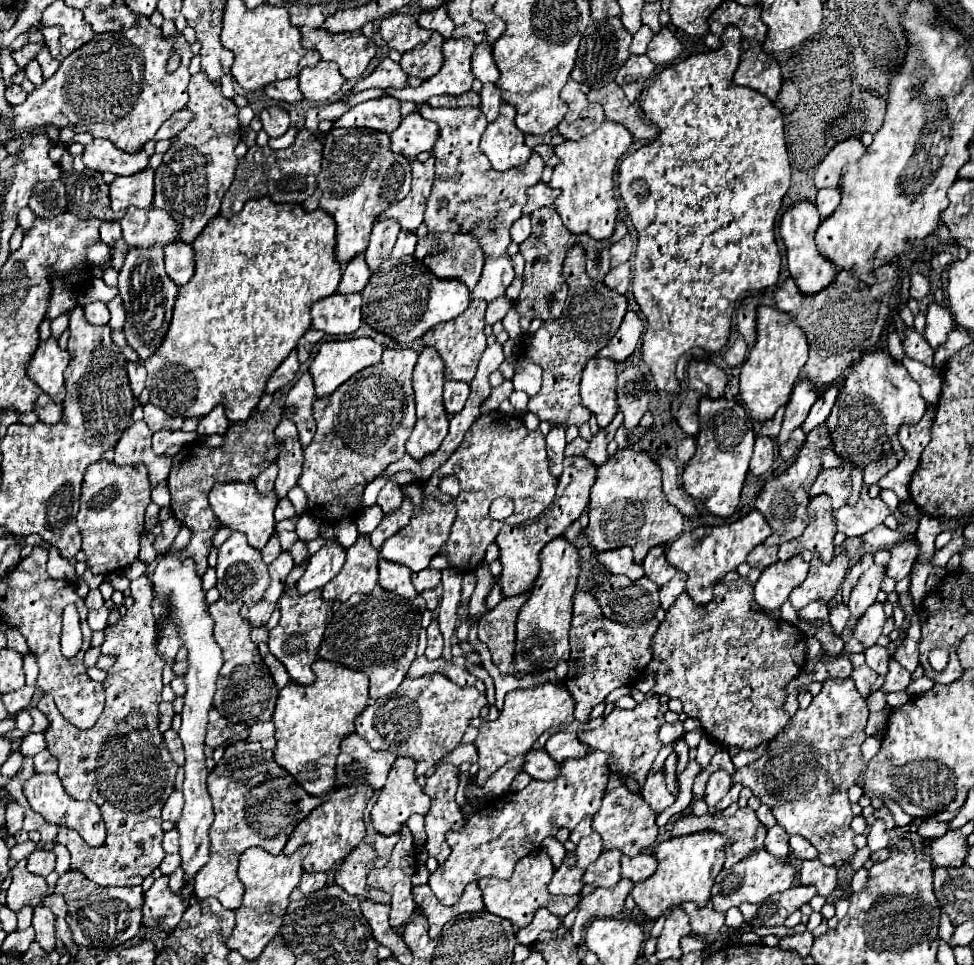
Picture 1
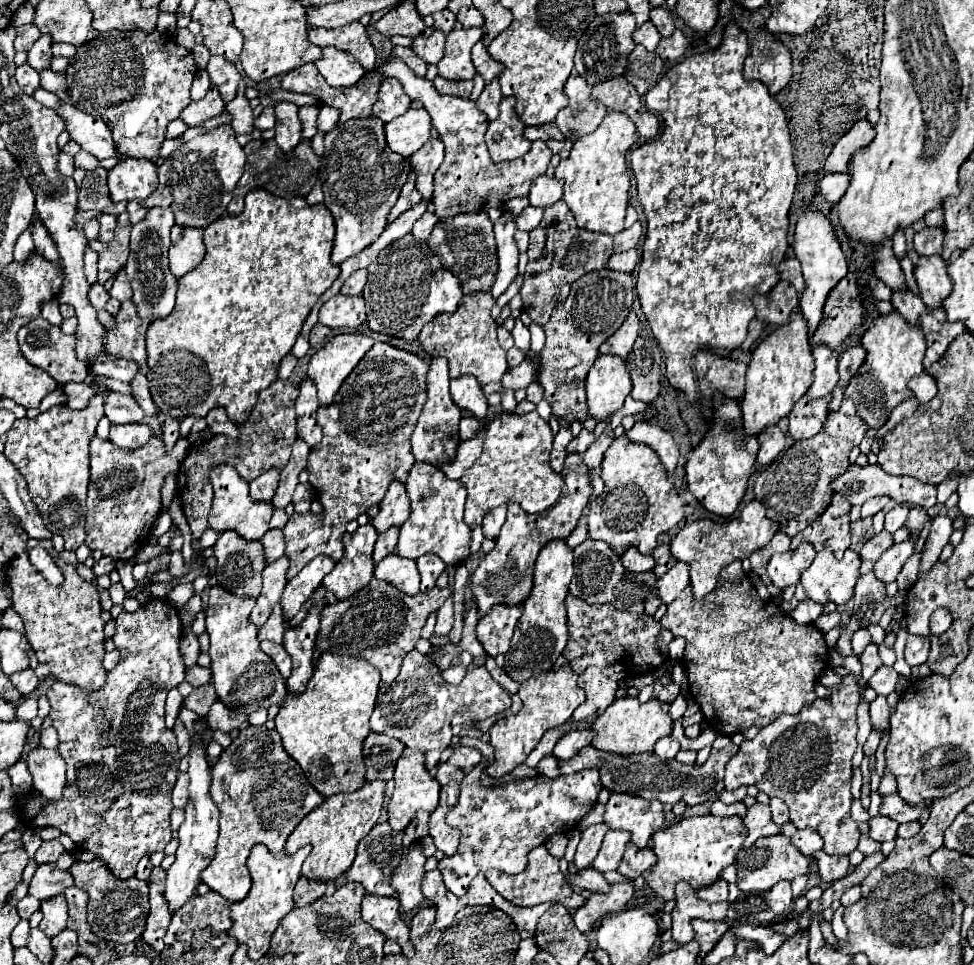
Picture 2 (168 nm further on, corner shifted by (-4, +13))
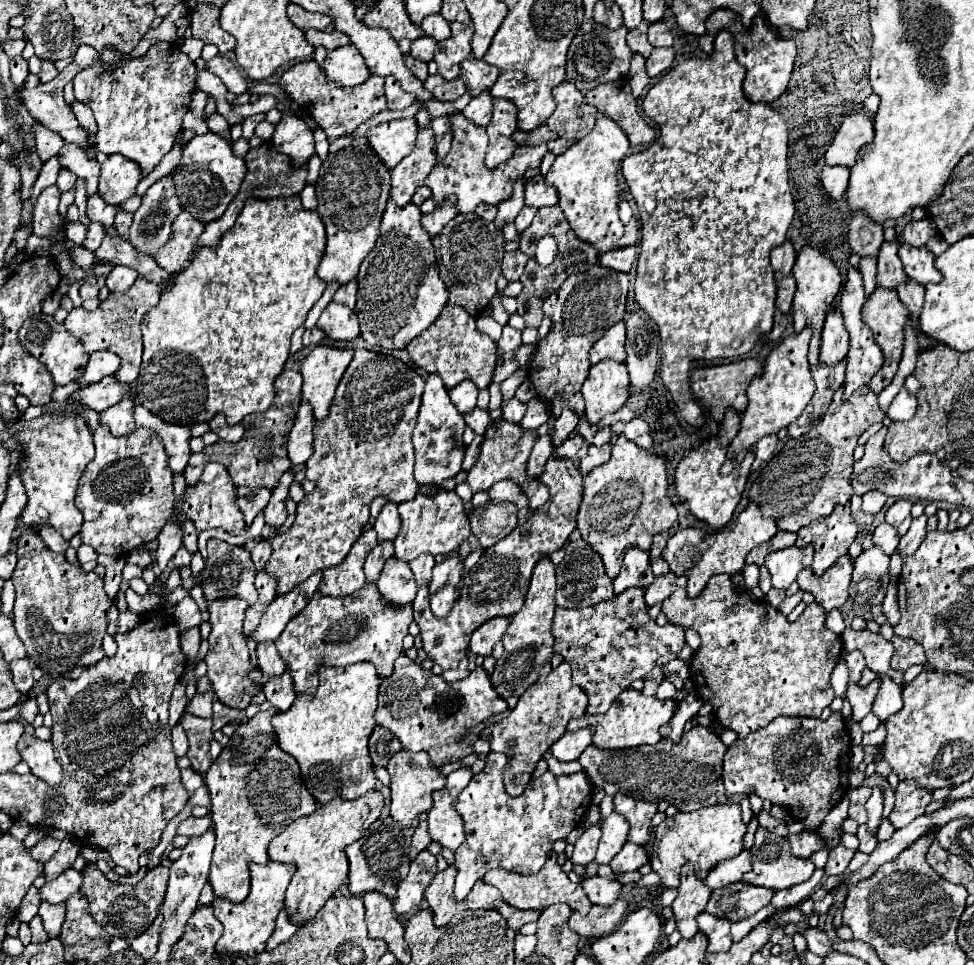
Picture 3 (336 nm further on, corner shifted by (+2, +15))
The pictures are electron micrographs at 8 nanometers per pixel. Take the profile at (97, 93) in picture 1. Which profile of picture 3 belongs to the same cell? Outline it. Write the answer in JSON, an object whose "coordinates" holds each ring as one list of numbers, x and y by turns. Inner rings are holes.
{"coordinates":[[157,42,145,56,127,60,121,66,113,64,115,56,113,50,103,50,101,64,79,72,73,78,75,96,93,110,98,127,97,150,105,154,123,154,129,160,135,160,145,178,173,148,175,138,181,132,183,116,187,114,195,92,197,68,189,56,171,42],[101,120,105,120,105,128],[107,120,113,122,107,126]]}

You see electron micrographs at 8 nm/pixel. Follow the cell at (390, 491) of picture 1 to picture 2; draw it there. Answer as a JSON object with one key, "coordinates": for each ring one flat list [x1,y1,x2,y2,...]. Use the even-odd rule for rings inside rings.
{"coordinates":[[391,482,379,508,381,512,373,518,373,526,377,528,377,532,387,530,389,526,401,526,409,516,409,498,405,486,401,482]]}

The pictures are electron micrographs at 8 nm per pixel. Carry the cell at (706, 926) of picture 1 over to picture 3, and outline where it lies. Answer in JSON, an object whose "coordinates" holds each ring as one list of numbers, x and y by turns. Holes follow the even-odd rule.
{"coordinates":[[743,850,737,858,733,860,725,860,721,864,717,864,709,876,705,878,705,884,715,890,715,888,721,888,725,884,733,884,733,882,739,882,743,878,743,874,747,874,751,870,751,860,749,860,749,852]]}

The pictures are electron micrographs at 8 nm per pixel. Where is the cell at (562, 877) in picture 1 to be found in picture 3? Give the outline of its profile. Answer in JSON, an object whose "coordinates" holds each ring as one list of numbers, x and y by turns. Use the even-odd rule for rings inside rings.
{"coordinates":[[589,876,583,880,581,886,583,886,587,898,593,904,601,904,601,906,615,904,615,900,621,894,621,884,617,880,609,880,609,878,601,878,601,876]]}

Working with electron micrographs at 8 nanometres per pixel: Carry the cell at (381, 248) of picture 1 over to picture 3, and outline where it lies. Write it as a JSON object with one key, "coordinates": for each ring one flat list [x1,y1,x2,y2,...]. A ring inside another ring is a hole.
{"coordinates":[[419,128,413,152,391,170,391,198,399,206,409,204,417,186,425,184,425,178,435,164,437,154,433,152,433,132,429,132,429,128]]}

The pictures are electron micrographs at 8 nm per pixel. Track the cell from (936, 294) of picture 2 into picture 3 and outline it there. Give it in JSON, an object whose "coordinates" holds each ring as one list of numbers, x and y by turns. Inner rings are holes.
{"coordinates":[[901,244,899,258,903,262,903,270,909,278,925,286,927,282,941,282,941,272,933,266,933,254,927,248,913,248,909,244]]}

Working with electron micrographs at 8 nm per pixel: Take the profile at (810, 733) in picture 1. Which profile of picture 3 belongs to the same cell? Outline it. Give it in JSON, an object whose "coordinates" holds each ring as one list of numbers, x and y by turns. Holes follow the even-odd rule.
{"coordinates":[[831,714,825,722,819,718,775,718,769,726,753,732,743,740,735,740,727,748,723,756,725,794,757,794,763,800,769,798,773,804,783,806,791,818,803,822,805,826,821,824,849,790,849,746,849,730,845,728,841,714]]}

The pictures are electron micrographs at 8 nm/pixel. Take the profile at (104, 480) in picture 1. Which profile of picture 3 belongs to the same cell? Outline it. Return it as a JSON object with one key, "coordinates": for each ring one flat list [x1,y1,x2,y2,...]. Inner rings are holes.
{"coordinates":[[99,424,93,430,93,440,97,454,81,476,75,500,85,518,81,538,99,554,127,556,135,548,157,540,167,520,173,518,175,496,169,458,161,440,149,428,135,428,129,436,113,436,109,426]]}

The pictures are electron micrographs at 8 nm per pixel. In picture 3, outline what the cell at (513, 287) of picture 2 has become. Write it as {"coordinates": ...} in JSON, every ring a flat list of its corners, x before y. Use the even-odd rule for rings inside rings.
{"coordinates":[[519,250,515,252,505,252,505,258,503,258,503,276,513,282,513,280,519,280,519,276,523,274,523,268,527,264,529,256,521,254]]}

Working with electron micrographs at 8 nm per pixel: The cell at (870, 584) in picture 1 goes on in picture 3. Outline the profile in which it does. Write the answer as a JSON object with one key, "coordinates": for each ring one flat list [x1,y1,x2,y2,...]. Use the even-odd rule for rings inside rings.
{"coordinates":[[921,514,919,518,913,520,911,528,907,530,907,534,901,538,899,542,899,550,901,550,901,556,907,558,911,556,913,552,917,552,917,548,921,546,921,542,925,540,925,528,927,528,927,516]]}

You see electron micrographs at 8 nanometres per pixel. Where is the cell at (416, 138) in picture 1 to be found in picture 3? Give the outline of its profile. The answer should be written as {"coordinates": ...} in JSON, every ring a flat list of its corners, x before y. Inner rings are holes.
{"coordinates":[[415,118,391,120,369,128,365,138,381,162,387,164,387,168,393,168,411,152,417,138,417,122]]}

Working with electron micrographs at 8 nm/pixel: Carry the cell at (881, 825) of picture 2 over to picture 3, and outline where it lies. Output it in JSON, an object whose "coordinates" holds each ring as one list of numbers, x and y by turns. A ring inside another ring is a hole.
{"coordinates":[[863,824,857,830,857,838,859,838,859,850,865,854,871,854,873,848,877,846,877,840,867,832,867,826,863,826]]}

